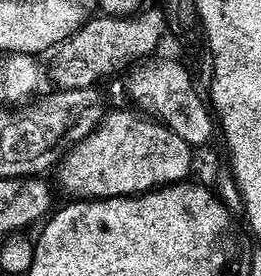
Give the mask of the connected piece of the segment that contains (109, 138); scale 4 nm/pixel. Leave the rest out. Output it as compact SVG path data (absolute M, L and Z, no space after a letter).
M118 110L115 114L107 113L102 121L98 123L88 136L84 136L84 140L74 143L65 154L62 155L61 162L56 167L56 175L58 174L58 182L62 185L62 190L66 194L71 194L70 198L74 200L93 200L95 198L125 198L127 194L144 194L147 190L152 190L160 186L170 186L174 182L181 182L190 174L190 152L192 146L186 143L172 132L168 127L163 126L161 122L155 120L145 120L143 117L132 114L125 114L124 111Z

